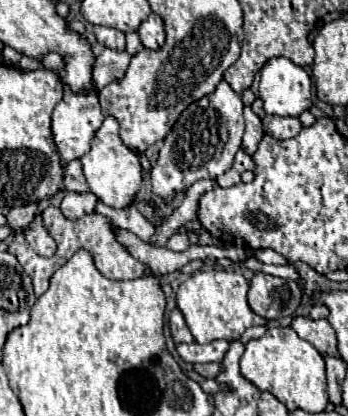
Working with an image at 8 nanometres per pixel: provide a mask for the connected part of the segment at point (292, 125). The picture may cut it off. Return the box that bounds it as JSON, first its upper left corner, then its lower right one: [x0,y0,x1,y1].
[263,116,301,140]

